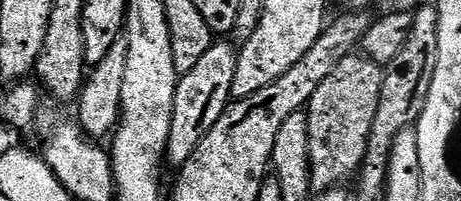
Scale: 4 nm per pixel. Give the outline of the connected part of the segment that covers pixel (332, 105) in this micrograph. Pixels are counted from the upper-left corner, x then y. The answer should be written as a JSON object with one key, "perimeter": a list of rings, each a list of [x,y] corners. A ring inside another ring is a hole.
{"perimeter":[[[361,53],[348,55],[331,69],[331,73],[317,86],[309,98],[307,114],[309,117],[309,161],[314,176],[334,175],[334,180],[341,181],[344,175],[352,176],[360,168],[367,153],[367,141],[371,137],[371,125],[375,125],[375,109],[379,109],[379,93],[383,89],[382,64]]]}

